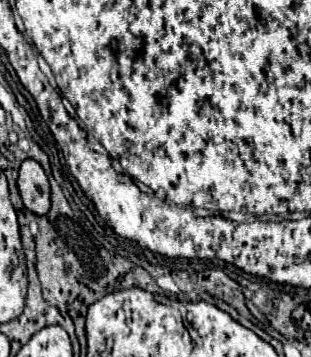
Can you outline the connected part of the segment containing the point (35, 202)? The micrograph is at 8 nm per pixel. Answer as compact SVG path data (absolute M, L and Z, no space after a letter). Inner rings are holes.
M26 158L20 166L20 176L18 176L18 190L24 206L38 214L44 216L50 210L50 186L44 168L32 160Z

